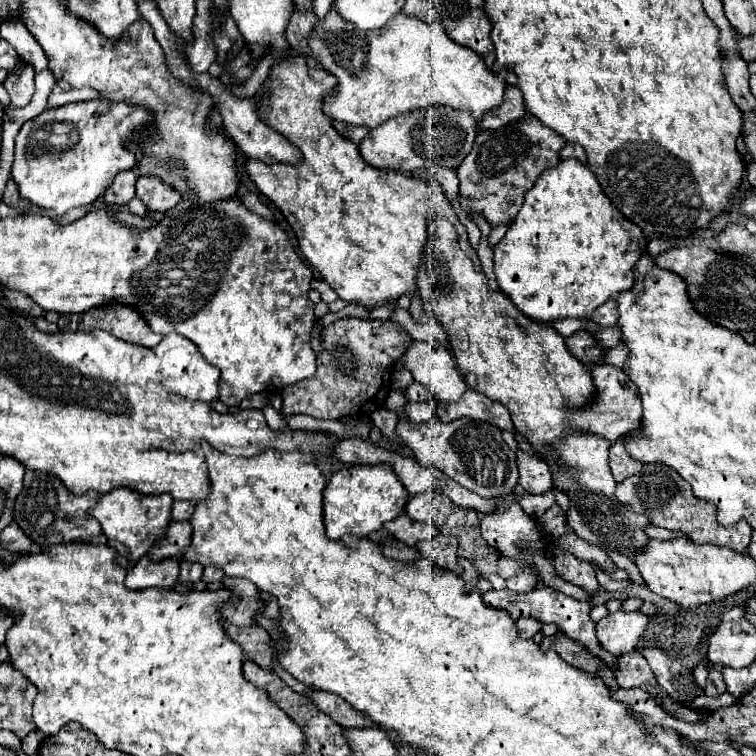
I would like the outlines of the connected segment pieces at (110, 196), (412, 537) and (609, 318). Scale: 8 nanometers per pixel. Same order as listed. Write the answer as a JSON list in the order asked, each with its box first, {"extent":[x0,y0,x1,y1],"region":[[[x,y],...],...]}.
[{"extent":[104,170,136,204],"region":[[[126,170],[126,172],[120,172],[112,184],[106,188],[104,192],[104,202],[106,204],[128,204],[132,198],[134,198],[134,182],[136,182],[136,172],[134,170]]]},{"extent":[384,514,438,546],"region":[[[400,514],[398,518],[384,524],[388,532],[392,532],[398,540],[406,542],[408,546],[416,546],[422,540],[428,540],[438,534],[438,530],[432,524],[426,522],[412,522],[406,514]]]},{"extent":[586,300,618,326],"region":[[[608,300],[604,306],[594,310],[594,314],[586,316],[586,320],[598,324],[598,326],[614,326],[618,320],[618,310],[616,310],[616,300]]]}]

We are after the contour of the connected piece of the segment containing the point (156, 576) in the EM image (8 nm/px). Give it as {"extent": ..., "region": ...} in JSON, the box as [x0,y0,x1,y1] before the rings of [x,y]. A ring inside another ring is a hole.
{"extent":[126,556,180,590],"region":[[[142,556],[134,568],[128,570],[126,586],[130,590],[144,590],[144,588],[172,588],[178,580],[180,564],[176,558],[168,558],[164,562],[152,562],[150,558]]]}

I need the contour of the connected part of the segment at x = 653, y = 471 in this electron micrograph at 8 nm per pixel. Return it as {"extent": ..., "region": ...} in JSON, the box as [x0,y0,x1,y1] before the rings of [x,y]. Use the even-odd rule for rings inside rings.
{"extent":[616,464,752,552],"region":[[[644,464],[642,472],[626,478],[616,488],[616,498],[620,504],[626,506],[626,510],[650,518],[652,526],[668,528],[668,530],[680,530],[696,544],[716,544],[726,546],[734,552],[744,552],[750,544],[752,528],[746,520],[740,520],[734,526],[720,526],[716,520],[716,508],[712,504],[706,504],[704,500],[698,500],[690,492],[690,484],[678,476],[672,468],[666,468],[662,464]]]}

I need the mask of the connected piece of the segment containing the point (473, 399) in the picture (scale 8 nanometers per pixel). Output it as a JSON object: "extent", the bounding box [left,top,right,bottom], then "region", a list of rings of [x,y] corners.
{"extent":[436,388,512,430],"region":[[[472,388],[466,390],[466,396],[462,396],[462,400],[440,404],[436,408],[436,416],[442,422],[452,422],[458,418],[472,418],[472,420],[494,422],[494,426],[500,430],[512,430],[512,420],[506,408],[500,402],[492,402],[490,398],[482,396],[478,390],[472,390]]]}

